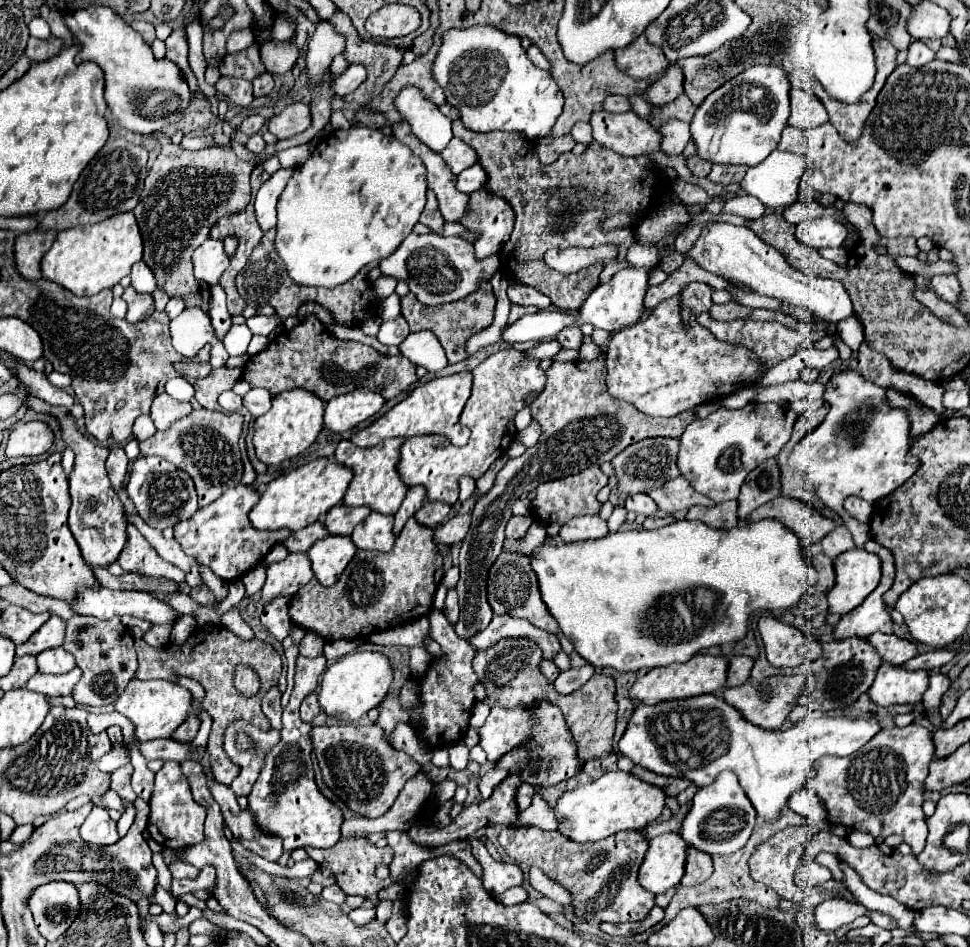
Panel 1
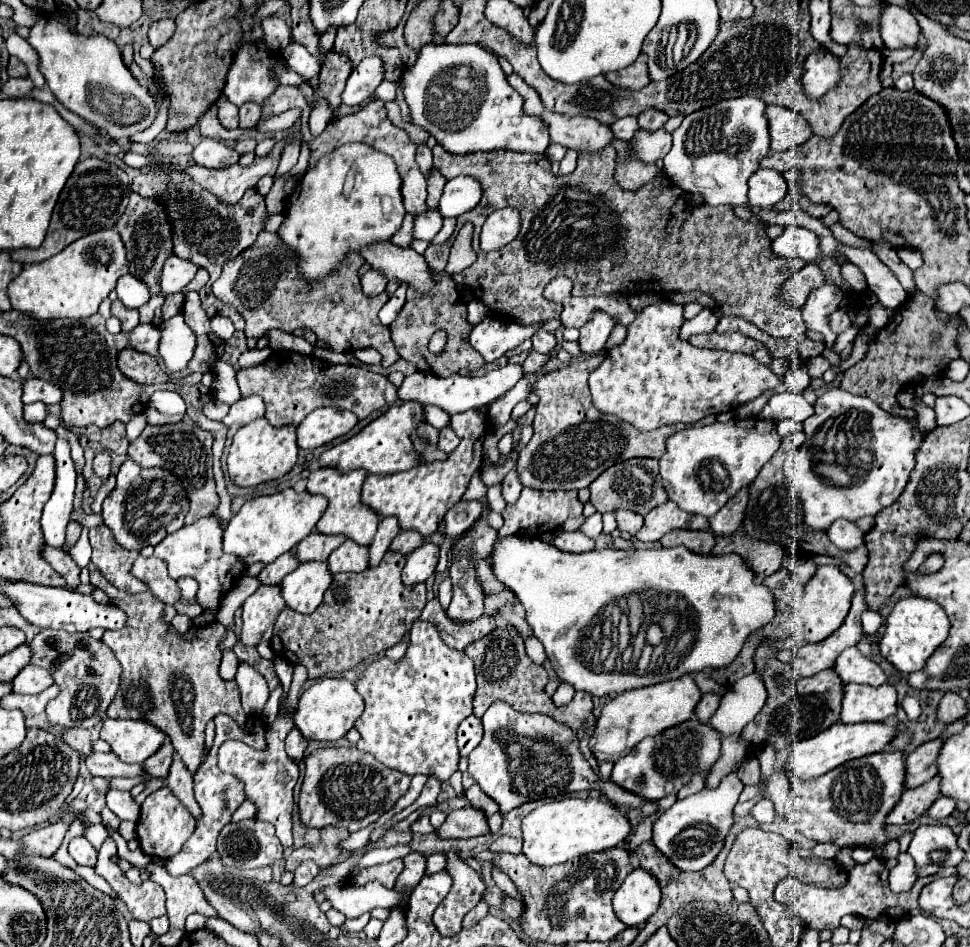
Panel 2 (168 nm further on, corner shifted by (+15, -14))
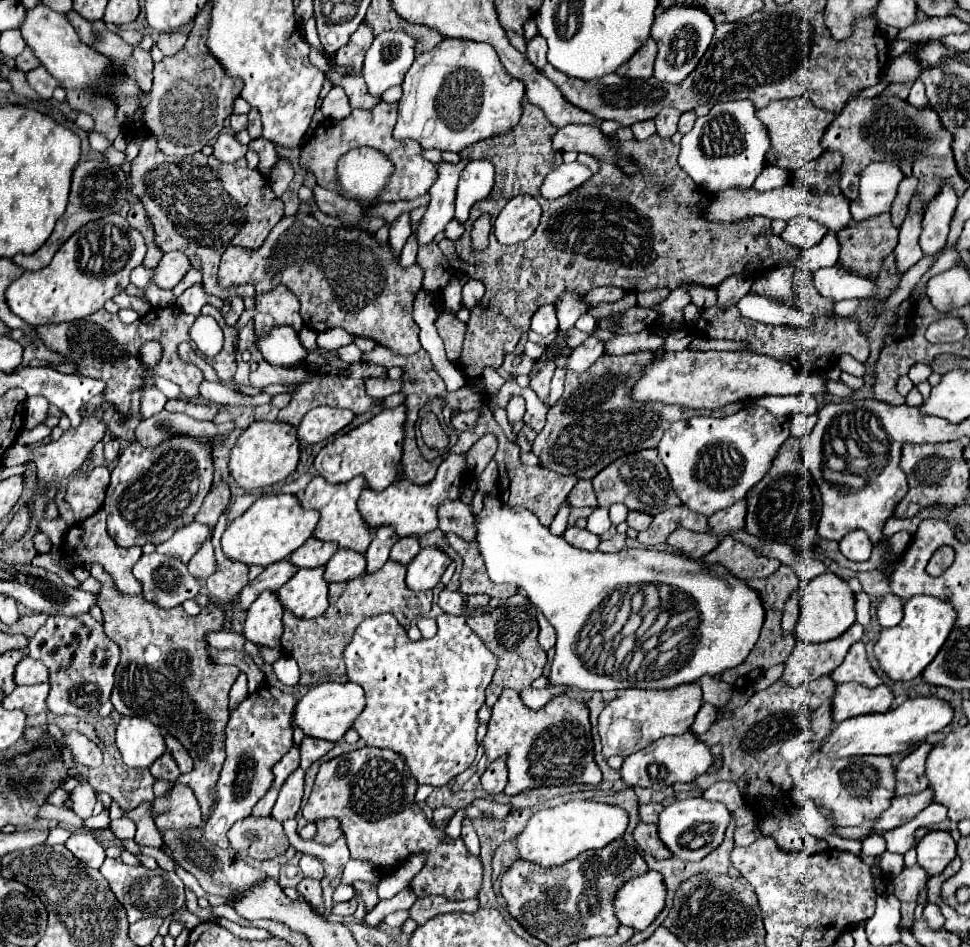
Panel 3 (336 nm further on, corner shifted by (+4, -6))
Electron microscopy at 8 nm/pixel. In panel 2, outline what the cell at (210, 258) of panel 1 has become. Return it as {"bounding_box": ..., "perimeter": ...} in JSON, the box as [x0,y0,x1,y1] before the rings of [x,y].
{"bounding_box":[160,256,196,294],"perimeter":[[[170,256],[164,262],[162,274],[160,274],[160,292],[162,294],[174,294],[180,292],[196,274],[196,266],[190,260],[182,260],[178,256]]]}

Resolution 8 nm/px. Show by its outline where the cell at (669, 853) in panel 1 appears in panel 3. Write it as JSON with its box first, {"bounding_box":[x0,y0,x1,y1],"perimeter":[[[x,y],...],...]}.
{"bounding_box":[615,872,667,930],"perimeter":[[[645,872],[627,882],[615,896],[615,916],[623,926],[645,930],[667,900],[667,886],[659,872]]]}

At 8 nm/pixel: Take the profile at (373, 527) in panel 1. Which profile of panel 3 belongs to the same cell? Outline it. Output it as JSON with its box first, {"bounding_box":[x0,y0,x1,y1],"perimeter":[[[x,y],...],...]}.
{"bounding_box":[325,548,367,582],"perimeter":[[[339,548],[327,562],[325,578],[327,582],[343,582],[365,574],[365,568],[367,568],[365,554],[355,552],[351,548]]]}

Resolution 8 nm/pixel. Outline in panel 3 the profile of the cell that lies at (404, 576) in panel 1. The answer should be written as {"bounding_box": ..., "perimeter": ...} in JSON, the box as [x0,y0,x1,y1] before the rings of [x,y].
{"bounding_box":[281,560,431,684],"perimeter":[[[387,560],[383,568],[373,574],[363,574],[349,582],[333,582],[329,586],[329,608],[319,618],[299,618],[293,612],[283,614],[285,632],[281,636],[281,646],[287,656],[293,656],[301,668],[299,684],[315,684],[327,674],[345,674],[343,652],[351,642],[355,628],[371,616],[391,612],[397,622],[407,628],[413,620],[425,616],[431,610],[431,590],[415,592],[405,584],[407,566]]]}

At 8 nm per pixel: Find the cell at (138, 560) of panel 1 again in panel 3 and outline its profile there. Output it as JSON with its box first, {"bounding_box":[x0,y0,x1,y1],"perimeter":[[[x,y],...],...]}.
{"bounding_box":[65,510,143,594],"perimeter":[[[97,510],[93,516],[89,516],[87,520],[83,522],[75,522],[69,532],[67,532],[67,538],[65,538],[65,554],[69,554],[77,566],[83,566],[83,564],[93,564],[93,562],[99,562],[115,580],[119,592],[123,594],[139,594],[143,590],[141,582],[133,576],[133,566],[135,562],[141,558],[141,548],[139,546],[131,546],[131,548],[121,548],[115,544],[115,540],[111,540],[111,536],[107,534],[107,524],[105,524],[105,512],[103,510]]]}

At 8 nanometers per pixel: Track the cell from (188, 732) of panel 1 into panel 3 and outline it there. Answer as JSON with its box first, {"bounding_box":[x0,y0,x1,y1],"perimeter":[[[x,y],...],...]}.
{"bounding_box":[151,750,181,782],"perimeter":[[[167,750],[161,758],[157,758],[153,764],[151,764],[151,774],[153,774],[153,778],[157,778],[157,780],[167,780],[167,782],[173,782],[181,772],[179,772],[179,768],[177,768],[177,764],[175,764],[175,760],[171,758],[171,752]]]}

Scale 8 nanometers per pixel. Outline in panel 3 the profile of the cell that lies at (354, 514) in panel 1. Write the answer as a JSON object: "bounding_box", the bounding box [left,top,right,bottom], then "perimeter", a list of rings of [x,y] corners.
{"bounding_box":[289,536,337,568],"perimeter":[[[311,536],[307,544],[303,544],[303,548],[299,548],[289,556],[289,560],[299,568],[315,568],[327,564],[329,558],[335,554],[335,550],[337,546],[333,542],[323,542]]]}

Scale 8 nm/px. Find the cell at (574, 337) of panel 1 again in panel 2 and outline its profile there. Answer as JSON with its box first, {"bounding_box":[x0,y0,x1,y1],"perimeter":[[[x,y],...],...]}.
{"bounding_box":[532,330,556,354],"perimeter":[[[538,330],[534,336],[532,336],[532,348],[536,352],[544,352],[544,354],[550,354],[554,352],[556,348],[556,338],[552,332],[546,332],[546,330]]]}

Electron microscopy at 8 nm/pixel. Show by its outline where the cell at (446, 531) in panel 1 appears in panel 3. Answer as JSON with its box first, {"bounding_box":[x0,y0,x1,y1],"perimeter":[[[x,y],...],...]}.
{"bounding_box":[407,546,451,590],"perimeter":[[[437,546],[423,548],[407,566],[407,586],[411,590],[431,590],[441,580],[451,558]]]}

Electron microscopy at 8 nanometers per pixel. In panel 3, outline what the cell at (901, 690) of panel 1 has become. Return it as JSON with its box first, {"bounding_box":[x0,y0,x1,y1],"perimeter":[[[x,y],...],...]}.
{"bounding_box":[833,682,893,722],"perimeter":[[[857,682],[839,684],[835,688],[833,698],[833,720],[843,722],[853,716],[873,714],[873,712],[887,712],[893,702],[893,692],[887,684],[865,688]]]}

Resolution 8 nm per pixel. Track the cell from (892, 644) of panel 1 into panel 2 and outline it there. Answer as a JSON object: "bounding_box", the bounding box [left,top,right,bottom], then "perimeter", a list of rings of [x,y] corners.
{"bounding_box":[834,646,886,686],"perimeter":[[[856,646],[846,648],[838,656],[834,670],[842,678],[844,684],[856,682],[856,684],[880,686],[880,684],[886,682],[886,676],[880,670],[880,666],[876,662],[872,662],[870,658],[866,658],[864,654],[860,654],[860,650]]]}

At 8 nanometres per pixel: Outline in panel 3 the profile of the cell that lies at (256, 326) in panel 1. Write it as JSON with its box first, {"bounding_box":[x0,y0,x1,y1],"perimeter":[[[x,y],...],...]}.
{"bounding_box":[333,344,361,364],"perimeter":[[[349,344],[349,346],[343,346],[339,350],[333,350],[335,356],[339,356],[339,360],[343,364],[355,364],[355,362],[361,362],[361,350],[355,346],[355,344]]]}

